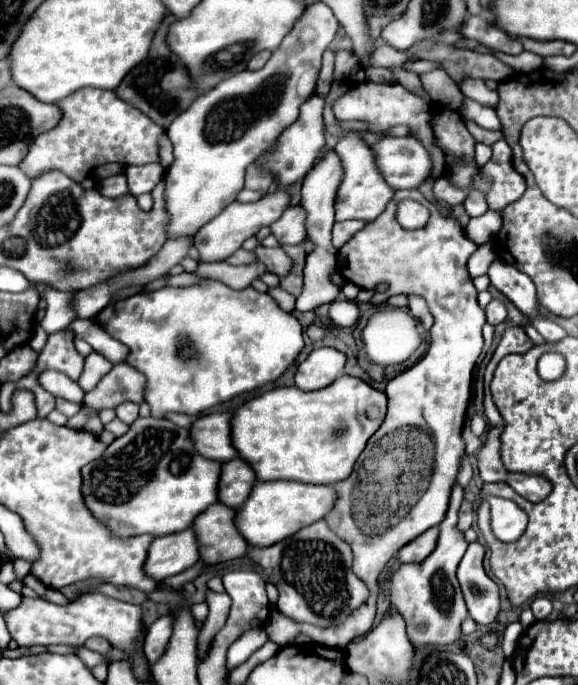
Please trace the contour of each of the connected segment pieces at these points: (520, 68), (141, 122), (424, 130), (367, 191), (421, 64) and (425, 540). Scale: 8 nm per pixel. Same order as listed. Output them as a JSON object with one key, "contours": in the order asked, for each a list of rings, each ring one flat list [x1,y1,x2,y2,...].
{"contours":[[[493,50,493,55,518,73,529,73,542,66,543,59,532,52,523,51,517,56,507,55]],[[87,87,61,99,59,107,63,111,61,123,39,135,19,165,31,179,35,179,41,171,57,169,79,183,95,167,111,161,121,163,123,167,159,161,159,139,165,133,165,127,155,125,147,115,139,113,139,109,115,97,113,91]],[[369,81,355,83,349,93,345,93,343,97,339,97,333,103,333,113,339,121,347,121,347,119,367,121,371,125,373,133,383,133,383,131,391,129,393,125,409,125,415,131,413,135,431,151,431,157,433,157,431,177,441,177,441,173,443,173,443,153,441,153,441,149,437,149,433,145,435,139,433,139,433,131,431,131,431,117,433,117,431,103,413,95,403,85,399,85,399,83,397,85,379,85,379,83,369,83]],[[349,131,347,135,339,139,339,143,335,145,335,151,339,153,343,161,343,169,345,169,345,177,339,187,339,195,335,203,337,221,347,221,347,219,373,221,375,217,379,217,379,213,383,213,383,209,387,207,387,201,395,195,395,191,387,185,385,177,375,165,375,155,373,155,371,145,365,143,355,131]],[[418,60,414,63,405,63,403,64,403,67,408,71,412,71,420,75,427,71,432,71,433,69,439,68,439,64,425,60]],[[431,527,421,537,407,543,399,551,399,559,403,563,421,563,421,561,425,561,433,553,433,549,437,545,437,537,439,537,439,527]]]}

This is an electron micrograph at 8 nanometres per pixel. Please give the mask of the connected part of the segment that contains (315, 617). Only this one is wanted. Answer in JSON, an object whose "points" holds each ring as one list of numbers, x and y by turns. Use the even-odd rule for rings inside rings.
{"points":[[317,521,271,547,251,547,247,557,269,571,269,581,279,589,279,611,299,623,319,627,343,623,369,597,367,585,351,571,351,549,325,521]]}

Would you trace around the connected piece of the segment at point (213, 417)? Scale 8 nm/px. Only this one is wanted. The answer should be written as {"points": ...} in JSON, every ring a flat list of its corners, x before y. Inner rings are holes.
{"points":[[211,413,195,421,191,437,203,457,223,463,237,457,237,449,231,445,231,417,231,413]]}

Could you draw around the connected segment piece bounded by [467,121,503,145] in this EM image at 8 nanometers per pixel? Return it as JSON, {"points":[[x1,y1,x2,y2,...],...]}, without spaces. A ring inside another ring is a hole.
{"points":[[467,121,467,129,469,129,471,135,475,137,475,141,485,143,485,145,493,145,495,141,503,139,503,133,501,133,501,131,489,131,489,129,483,129,483,127,479,127,479,125,473,125,471,121]]}

